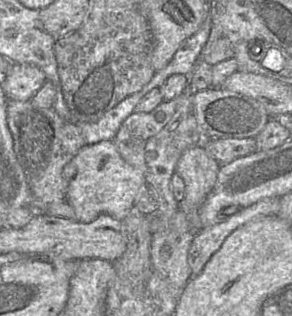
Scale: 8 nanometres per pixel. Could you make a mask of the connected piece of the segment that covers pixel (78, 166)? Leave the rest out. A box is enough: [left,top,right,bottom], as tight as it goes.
[64,140,147,223]

